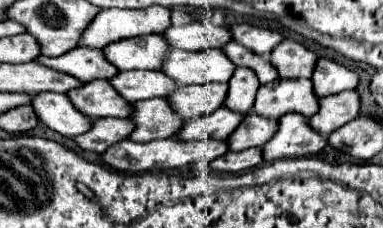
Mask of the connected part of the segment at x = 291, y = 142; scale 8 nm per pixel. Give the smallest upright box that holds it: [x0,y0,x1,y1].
[263,113,327,163]

